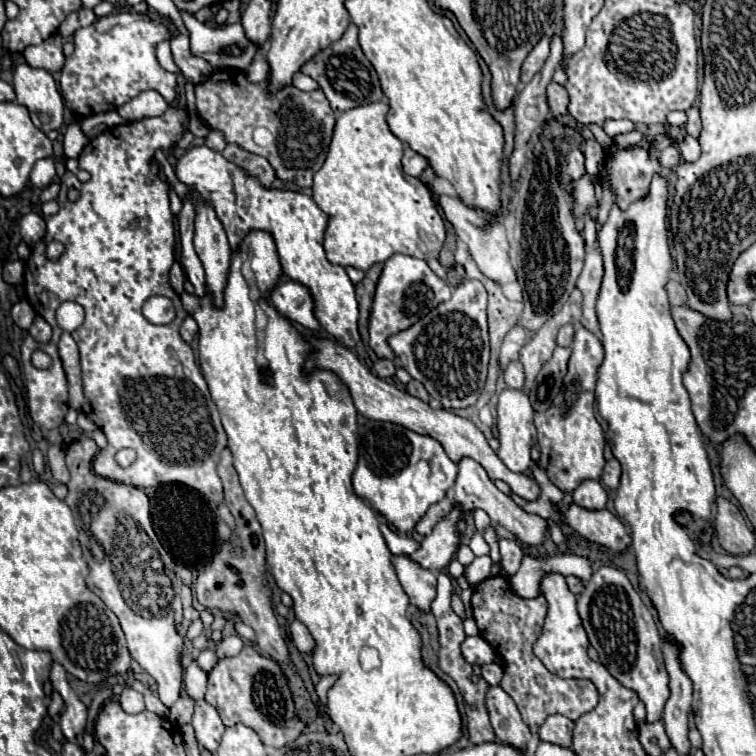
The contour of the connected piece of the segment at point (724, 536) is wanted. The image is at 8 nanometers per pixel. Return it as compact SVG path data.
M717 499L715 531L719 545L731 555L747 555L755 547L755 533L747 527L741 511L727 499Z

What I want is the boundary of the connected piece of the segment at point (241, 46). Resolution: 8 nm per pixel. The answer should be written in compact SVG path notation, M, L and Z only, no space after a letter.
M179 9L181 17L183 17L183 23L189 31L189 37L191 37L191 51L199 57L203 57L205 61L209 61L215 69L229 69L229 67L235 67L235 69L247 69L251 65L251 61L255 59L257 51L261 49L259 45L255 45L253 41L249 41L245 37L245 31L243 31L243 25L241 23L231 23L231 25L225 25L225 27L211 27L207 23L201 23L195 19L193 13L189 11L183 11Z

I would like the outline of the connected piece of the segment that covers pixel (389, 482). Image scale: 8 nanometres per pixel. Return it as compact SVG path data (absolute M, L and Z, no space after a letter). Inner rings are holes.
M365 421L361 425L359 463L353 473L355 493L401 535L411 533L425 511L447 495L455 477L457 463L447 457L445 449L433 437L419 435L395 423Z

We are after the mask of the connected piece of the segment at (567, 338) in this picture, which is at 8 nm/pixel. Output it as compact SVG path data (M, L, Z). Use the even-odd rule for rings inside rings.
M573 325L561 327L561 329L559 329L559 337L557 337L557 345L559 345L559 347L569 347L569 345L573 343L573 333L575 333Z

